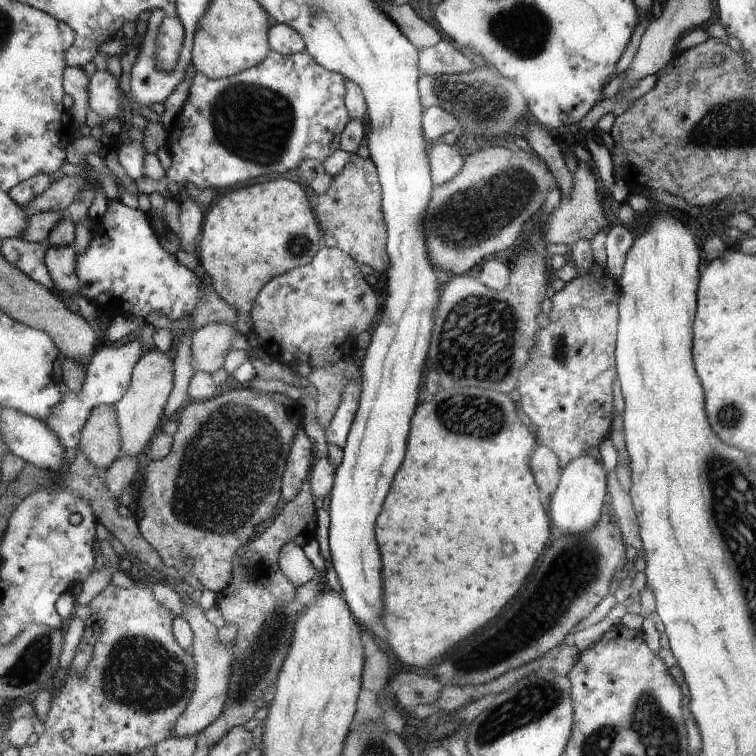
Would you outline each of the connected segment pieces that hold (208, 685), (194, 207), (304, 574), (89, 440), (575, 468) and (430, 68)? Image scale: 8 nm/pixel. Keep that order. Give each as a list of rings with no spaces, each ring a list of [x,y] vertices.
[[[186,592],[186,601],[188,601],[185,604],[187,612],[181,614],[181,616],[195,630],[192,656],[196,664],[195,678],[197,678],[198,684],[194,696],[191,698],[189,706],[187,706],[187,711],[179,716],[179,721],[175,724],[173,738],[198,737],[201,732],[206,731],[223,715],[227,705],[227,696],[230,695],[231,668],[234,667],[235,663],[233,643],[219,642],[219,629],[207,620],[206,612],[199,608],[189,592]]]
[[[272,50],[262,64],[223,80],[209,80],[201,72],[196,73],[188,98],[179,116],[169,127],[166,145],[172,156],[167,176],[179,186],[173,199],[179,205],[178,237],[181,250],[187,253],[199,251],[199,238],[207,213],[207,208],[200,206],[187,194],[187,184],[199,190],[227,186],[233,188],[259,176],[285,174],[289,170],[299,169],[301,162],[307,158],[325,162],[327,156],[342,149],[342,135],[350,123],[350,113],[345,104],[346,84],[345,77],[324,68],[307,51],[287,57]]]
[[[289,542],[283,546],[280,553],[281,569],[287,574],[291,584],[295,584],[297,588],[311,580],[321,578],[321,575],[315,570],[315,566],[311,564],[311,560],[307,558],[307,554],[303,552],[302,547],[302,545],[297,546],[297,544]]]
[[[116,404],[95,408],[83,428],[80,448],[93,466],[105,472],[115,464],[121,455],[121,432]]]
[[[589,453],[580,455],[560,470],[559,483],[552,496],[547,499],[551,524],[555,524],[555,528],[563,534],[590,531],[598,523],[602,505],[607,500],[605,496],[606,474],[602,464],[589,456]]]
[[[443,40],[437,46],[420,50],[419,70],[423,76],[441,76],[473,72],[477,66],[461,54],[456,44]]]

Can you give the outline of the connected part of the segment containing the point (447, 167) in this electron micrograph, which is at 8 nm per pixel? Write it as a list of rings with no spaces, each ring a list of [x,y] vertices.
[[[438,139],[430,142],[430,151],[427,156],[430,157],[431,174],[434,186],[441,186],[445,182],[455,179],[463,170],[466,161],[459,154],[459,145],[457,143],[447,144]]]

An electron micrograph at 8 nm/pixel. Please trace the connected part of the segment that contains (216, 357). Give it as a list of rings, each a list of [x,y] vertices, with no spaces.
[[[215,322],[196,330],[191,338],[192,348],[189,352],[195,370],[211,375],[223,369],[225,358],[239,333],[235,326],[225,322]]]

